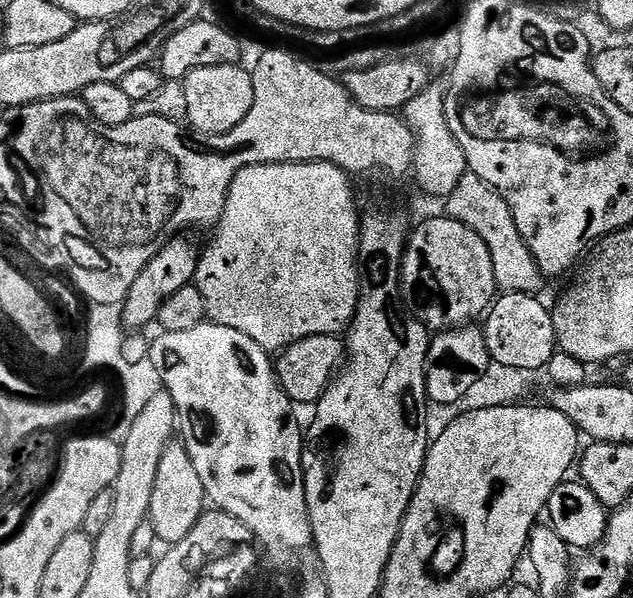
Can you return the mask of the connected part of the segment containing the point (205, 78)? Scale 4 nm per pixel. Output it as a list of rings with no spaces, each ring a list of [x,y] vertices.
[[[243,65],[199,67],[182,79],[186,94],[187,125],[198,134],[221,134],[238,128],[254,104],[254,80],[251,69]]]

